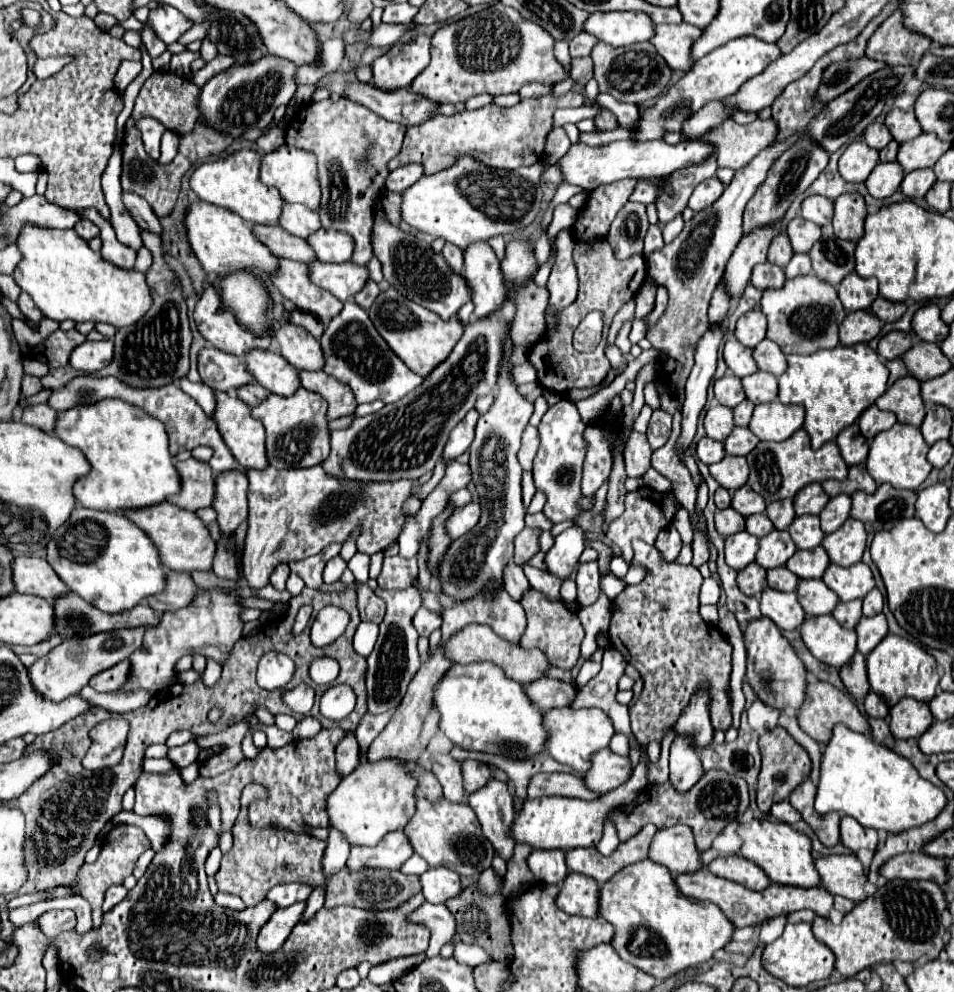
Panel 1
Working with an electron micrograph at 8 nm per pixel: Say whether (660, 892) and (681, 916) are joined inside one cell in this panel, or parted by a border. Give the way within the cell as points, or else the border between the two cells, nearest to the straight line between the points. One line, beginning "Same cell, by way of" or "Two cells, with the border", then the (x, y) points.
Same cell, by way of (665, 909)

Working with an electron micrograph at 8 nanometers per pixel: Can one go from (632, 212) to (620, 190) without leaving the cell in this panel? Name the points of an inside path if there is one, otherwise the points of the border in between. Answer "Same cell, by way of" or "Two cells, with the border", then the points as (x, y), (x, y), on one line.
Two cells, with the border (606, 240), (607, 235), (609, 234), (611, 223), (619, 214), (619, 211), (630, 200)

